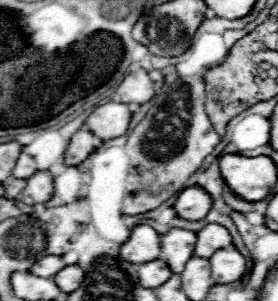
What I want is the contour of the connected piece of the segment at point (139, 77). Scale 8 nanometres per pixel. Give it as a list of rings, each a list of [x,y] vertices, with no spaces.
[[[146,70],[130,72],[116,90],[116,100],[124,104],[144,104],[154,96],[154,82]]]

